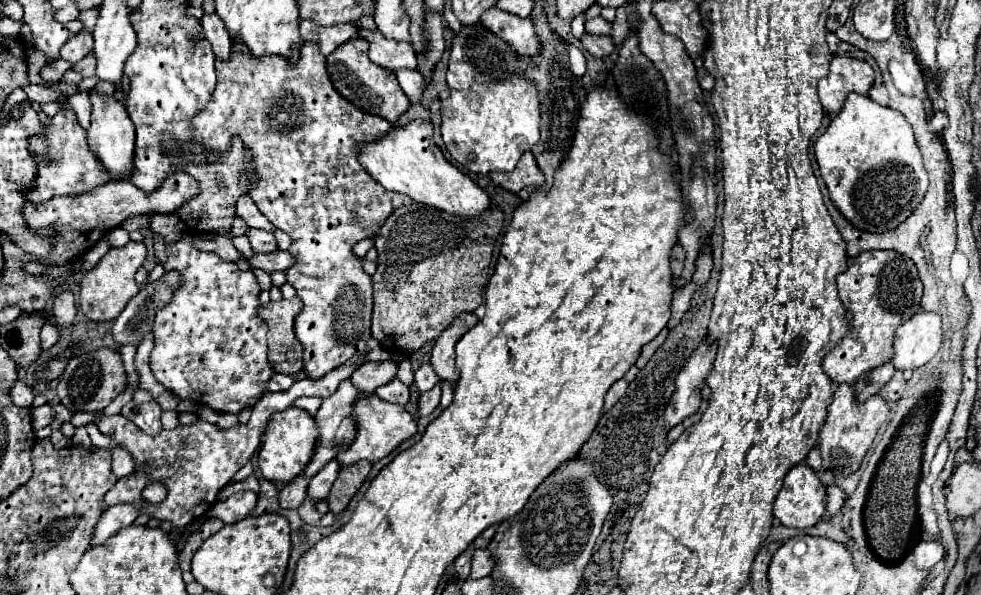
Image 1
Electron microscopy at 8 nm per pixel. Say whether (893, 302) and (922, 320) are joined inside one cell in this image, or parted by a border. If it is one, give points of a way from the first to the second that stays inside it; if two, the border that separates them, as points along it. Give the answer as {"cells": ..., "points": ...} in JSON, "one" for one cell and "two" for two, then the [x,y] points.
{"cells":"two","points":[[892,361],[894,357],[894,336],[897,327],[908,321],[921,309]]}

